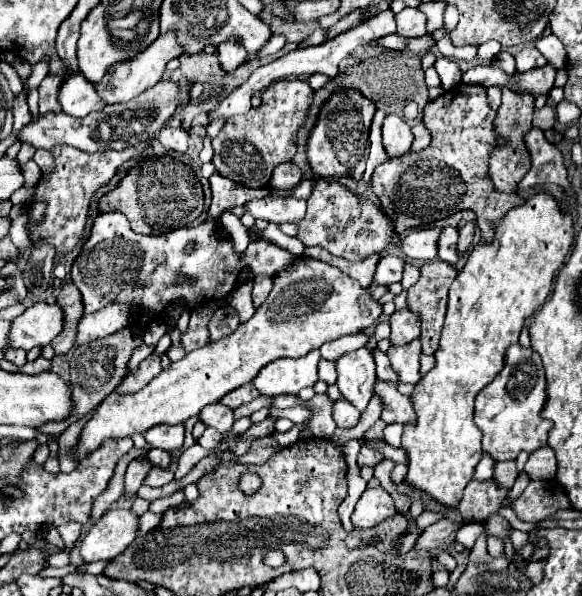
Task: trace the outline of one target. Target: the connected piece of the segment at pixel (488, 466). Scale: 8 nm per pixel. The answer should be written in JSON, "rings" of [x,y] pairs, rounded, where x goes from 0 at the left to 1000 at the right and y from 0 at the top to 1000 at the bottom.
{"rings":[[[832,763],[814,790],[814,807],[835,807],[845,800],[845,794],[849,794],[849,773],[842,763]]]}

